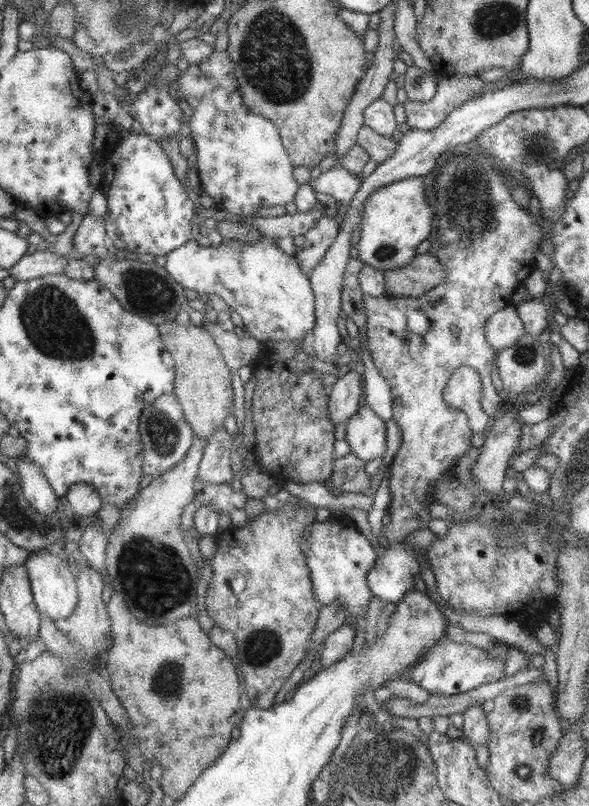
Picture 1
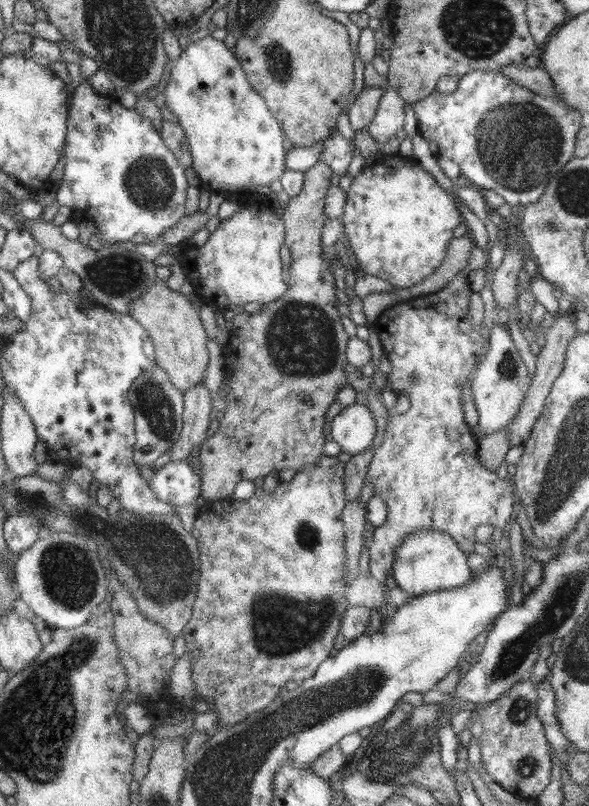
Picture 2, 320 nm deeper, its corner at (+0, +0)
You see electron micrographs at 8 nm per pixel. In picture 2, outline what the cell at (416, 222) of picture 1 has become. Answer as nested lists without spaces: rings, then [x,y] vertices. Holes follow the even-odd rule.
[[[390,148],[384,151],[381,159],[372,166],[364,166],[353,178],[346,193],[340,221],[345,236],[348,237],[348,245],[355,255],[357,269],[385,280],[393,287],[408,288],[422,282],[442,264],[448,243],[453,237],[453,230],[463,221],[459,208],[460,205],[454,197],[442,189],[415,158],[403,157]]]

